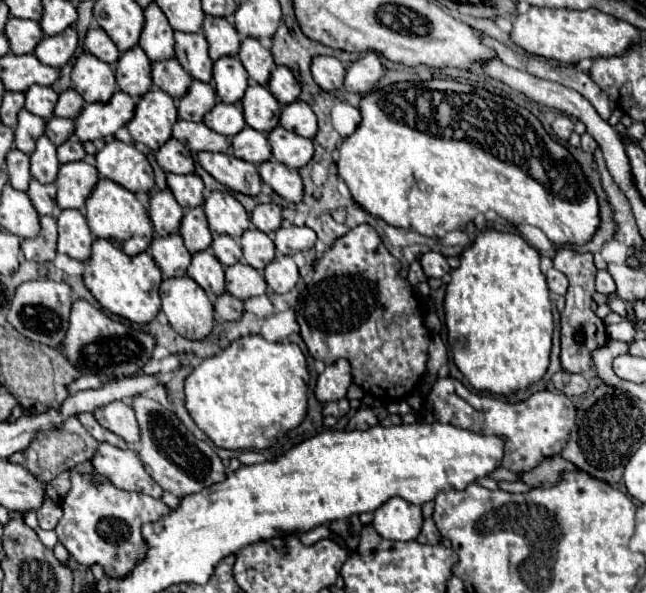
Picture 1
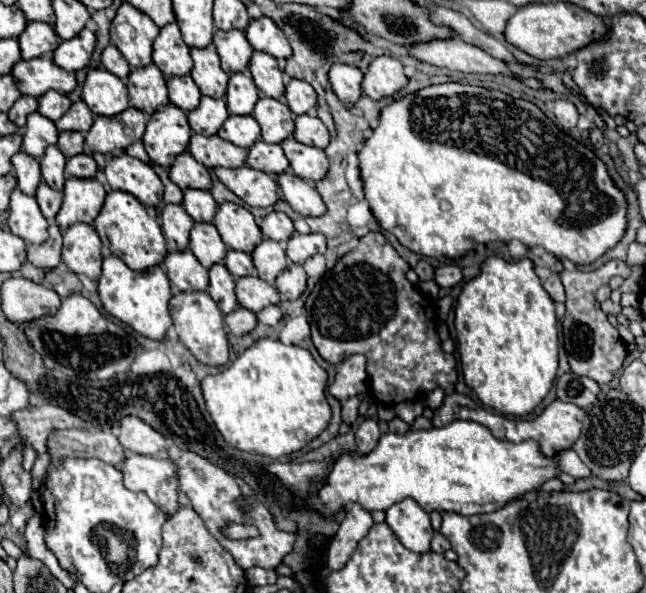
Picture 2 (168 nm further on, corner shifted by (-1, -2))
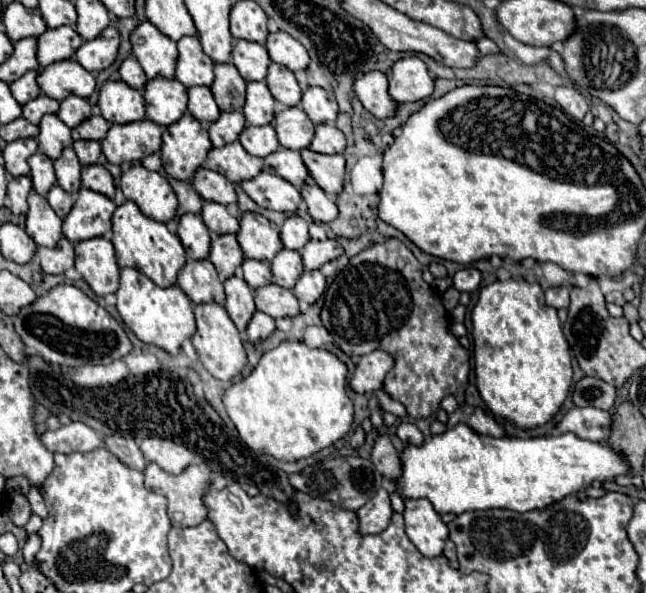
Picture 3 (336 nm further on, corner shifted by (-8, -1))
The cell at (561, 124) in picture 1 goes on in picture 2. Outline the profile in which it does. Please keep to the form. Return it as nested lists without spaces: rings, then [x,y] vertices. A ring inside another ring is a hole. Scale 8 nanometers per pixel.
[[[566,97],[562,99],[556,99],[554,101],[554,115],[558,119],[558,123],[568,131],[568,129],[574,129],[576,127],[576,121],[578,121],[578,111],[574,107],[574,103]]]

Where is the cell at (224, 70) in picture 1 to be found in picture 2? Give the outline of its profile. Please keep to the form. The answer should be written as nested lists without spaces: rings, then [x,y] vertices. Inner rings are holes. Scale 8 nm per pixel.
[[[248,71],[234,73],[228,81],[226,105],[232,115],[252,115],[256,101],[260,99],[258,89]]]

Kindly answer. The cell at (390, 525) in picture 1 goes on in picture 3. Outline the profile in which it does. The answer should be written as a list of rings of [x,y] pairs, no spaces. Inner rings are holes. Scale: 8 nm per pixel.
[[[427,498],[405,500],[405,532],[415,548],[427,556],[435,558],[443,552],[447,540],[447,526],[441,522],[441,516],[435,512],[433,504]]]

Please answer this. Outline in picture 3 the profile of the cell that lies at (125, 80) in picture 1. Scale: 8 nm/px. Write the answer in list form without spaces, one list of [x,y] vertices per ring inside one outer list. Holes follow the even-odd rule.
[[[151,78],[143,88],[147,118],[167,126],[177,122],[187,110],[187,88],[177,78]]]

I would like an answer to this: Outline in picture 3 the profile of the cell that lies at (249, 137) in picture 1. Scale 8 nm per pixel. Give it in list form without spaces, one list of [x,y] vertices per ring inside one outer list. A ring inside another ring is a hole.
[[[277,148],[277,152],[271,152],[269,156],[265,156],[263,170],[285,178],[297,188],[301,188],[309,176],[299,152],[293,152],[289,148]]]

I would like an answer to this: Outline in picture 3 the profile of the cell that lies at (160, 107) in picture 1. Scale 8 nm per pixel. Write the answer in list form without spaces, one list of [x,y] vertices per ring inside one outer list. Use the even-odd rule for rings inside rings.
[[[185,112],[181,120],[169,124],[163,132],[163,168],[169,176],[177,180],[189,180],[193,172],[203,166],[209,148],[211,140],[207,134],[207,126],[203,126],[197,118]]]

